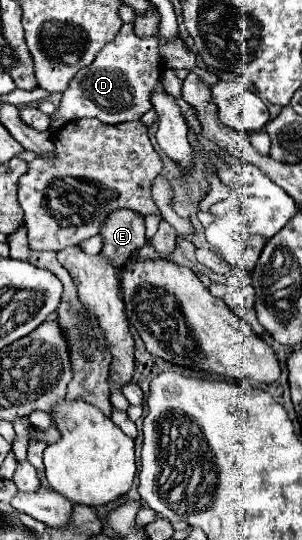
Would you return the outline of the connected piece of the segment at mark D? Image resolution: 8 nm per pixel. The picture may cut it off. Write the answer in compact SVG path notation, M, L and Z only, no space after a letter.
M126 23L122 25L114 41L104 45L98 51L96 59L88 67L80 69L80 73L76 73L76 77L64 91L60 109L54 113L52 119L62 117L66 121L76 121L82 117L96 117L106 125L138 121L146 111L152 109L150 93L156 87L162 69L164 67L160 67L158 41L154 37L138 37L132 23Z

